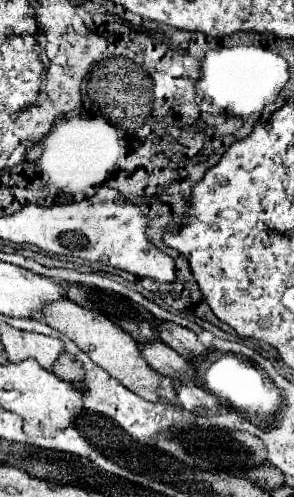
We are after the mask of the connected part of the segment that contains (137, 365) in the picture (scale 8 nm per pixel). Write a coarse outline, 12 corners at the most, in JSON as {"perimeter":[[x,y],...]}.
{"perimeter":[[56,299],[38,319],[68,335],[98,367],[148,401],[172,379],[102,313]]}

